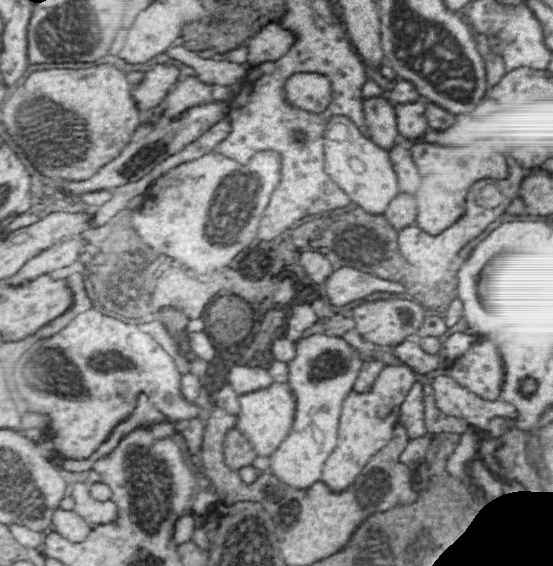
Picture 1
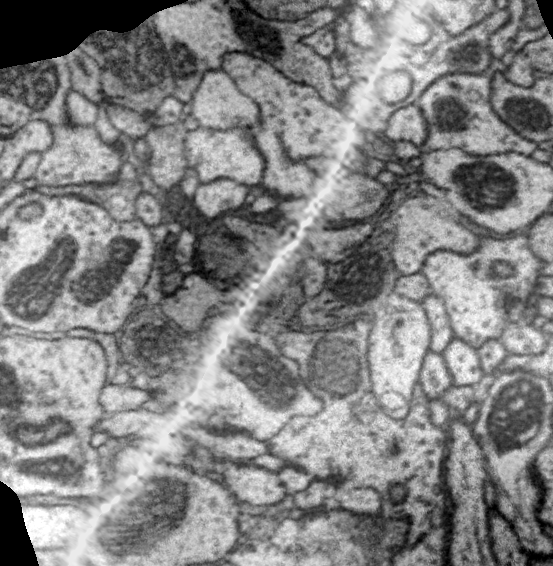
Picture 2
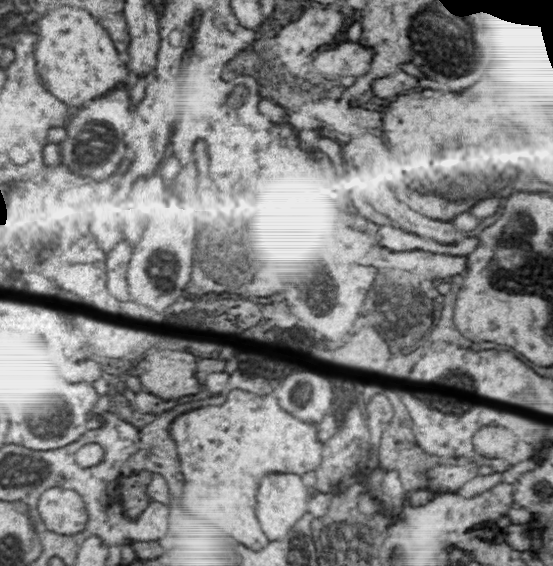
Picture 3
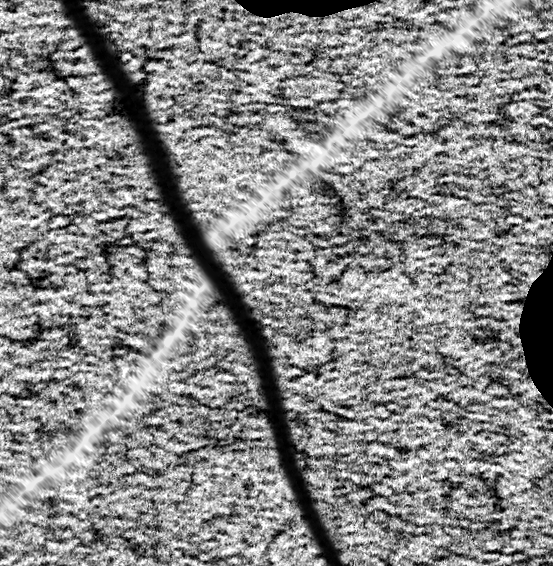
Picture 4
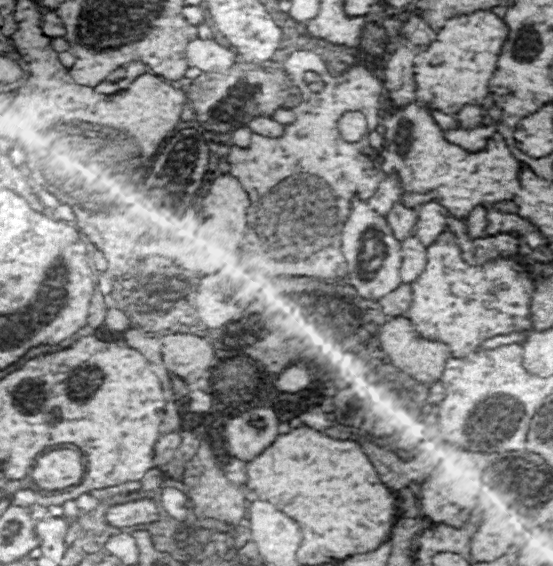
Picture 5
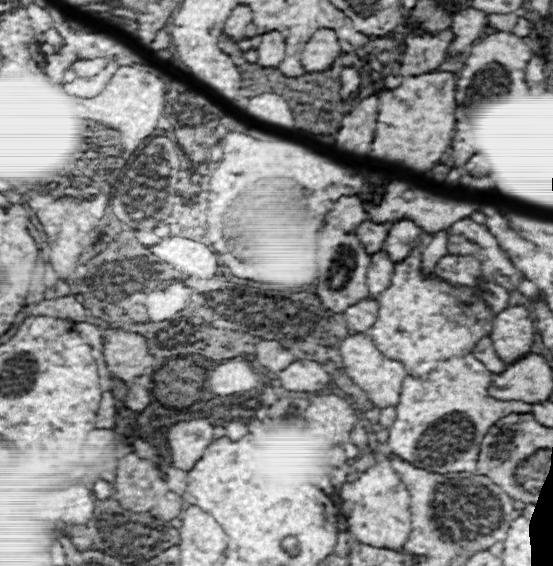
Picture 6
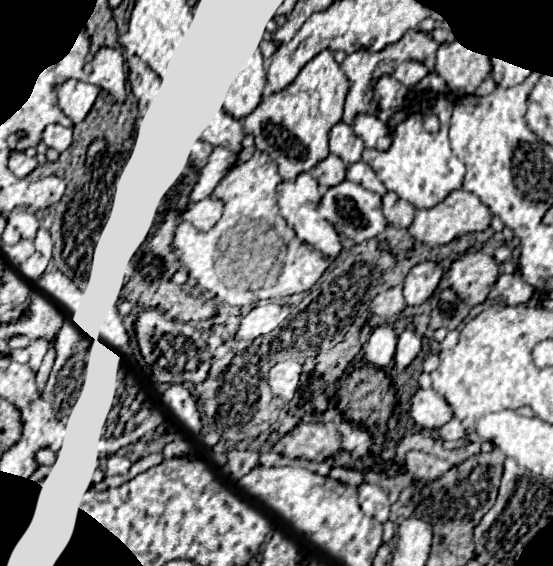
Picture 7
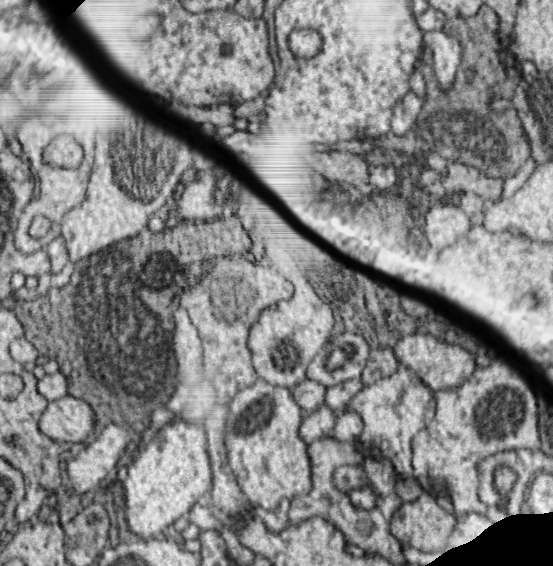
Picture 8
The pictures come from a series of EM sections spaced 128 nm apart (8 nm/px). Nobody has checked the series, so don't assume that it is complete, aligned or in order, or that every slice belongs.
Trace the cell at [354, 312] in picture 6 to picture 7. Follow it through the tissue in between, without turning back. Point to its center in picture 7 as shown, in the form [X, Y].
[399, 212]

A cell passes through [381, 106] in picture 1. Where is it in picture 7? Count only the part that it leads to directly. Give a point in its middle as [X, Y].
[333, 170]

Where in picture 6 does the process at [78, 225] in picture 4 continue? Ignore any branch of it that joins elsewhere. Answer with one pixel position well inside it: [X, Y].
[431, 254]

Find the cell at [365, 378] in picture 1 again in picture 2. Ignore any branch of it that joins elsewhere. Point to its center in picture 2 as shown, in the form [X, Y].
[320, 163]

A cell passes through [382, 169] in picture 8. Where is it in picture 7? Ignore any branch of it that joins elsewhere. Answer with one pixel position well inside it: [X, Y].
[359, 443]

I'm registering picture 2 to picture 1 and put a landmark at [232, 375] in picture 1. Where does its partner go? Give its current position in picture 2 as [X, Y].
[198, 213]

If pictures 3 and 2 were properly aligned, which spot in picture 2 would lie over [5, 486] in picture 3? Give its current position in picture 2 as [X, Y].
[475, 39]

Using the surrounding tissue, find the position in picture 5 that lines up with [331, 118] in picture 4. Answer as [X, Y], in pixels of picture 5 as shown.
[196, 76]

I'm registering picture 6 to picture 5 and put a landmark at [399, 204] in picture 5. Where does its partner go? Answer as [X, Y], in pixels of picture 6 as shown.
[373, 202]

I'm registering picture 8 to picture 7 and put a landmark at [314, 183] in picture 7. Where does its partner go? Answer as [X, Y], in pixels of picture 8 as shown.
[281, 382]

